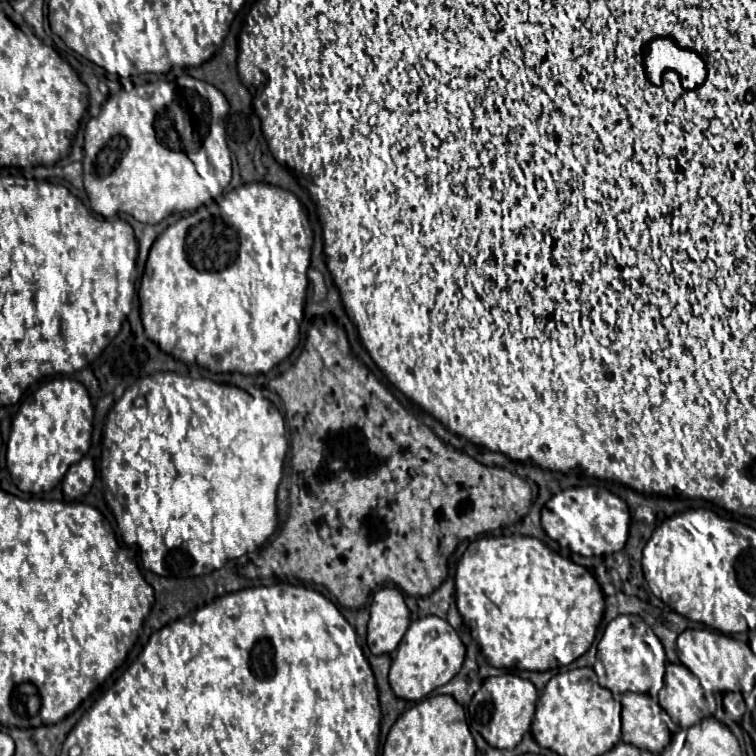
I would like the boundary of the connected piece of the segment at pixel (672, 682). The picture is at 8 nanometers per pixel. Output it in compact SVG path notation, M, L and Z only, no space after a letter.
M668 663L664 675L664 687L658 693L658 702L670 719L682 729L692 727L704 717L704 693L698 677L684 665Z

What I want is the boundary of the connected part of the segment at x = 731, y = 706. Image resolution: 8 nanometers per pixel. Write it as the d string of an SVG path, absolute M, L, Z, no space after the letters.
M729 692L723 698L724 709L732 713L737 720L740 720L746 712L746 705L743 696L739 692Z

